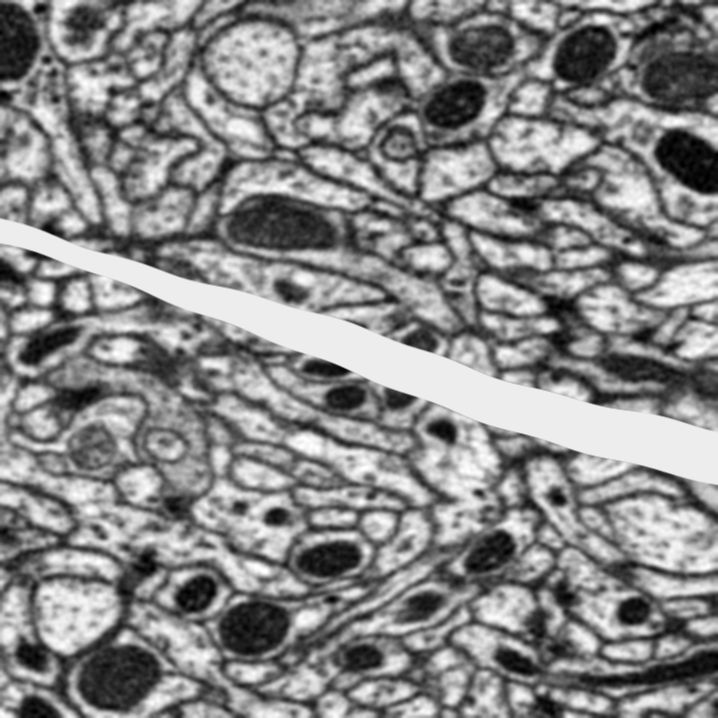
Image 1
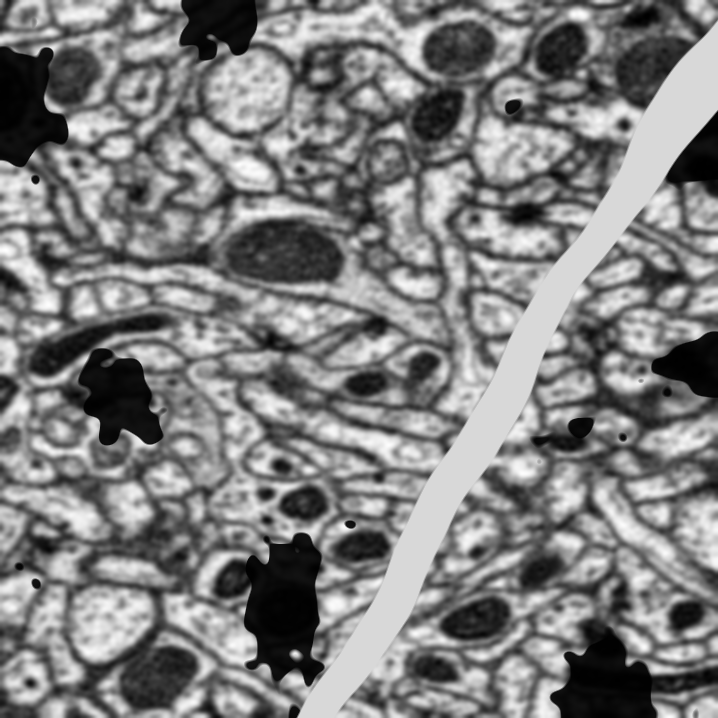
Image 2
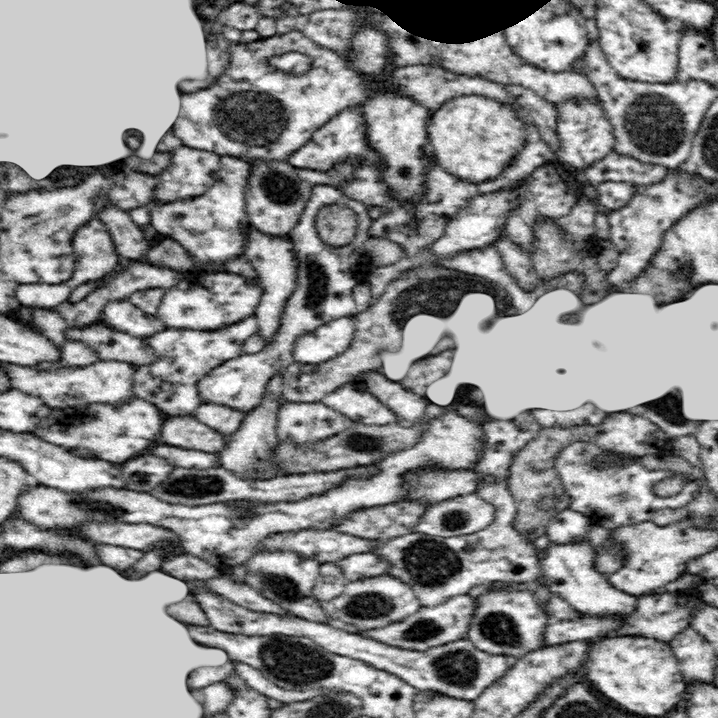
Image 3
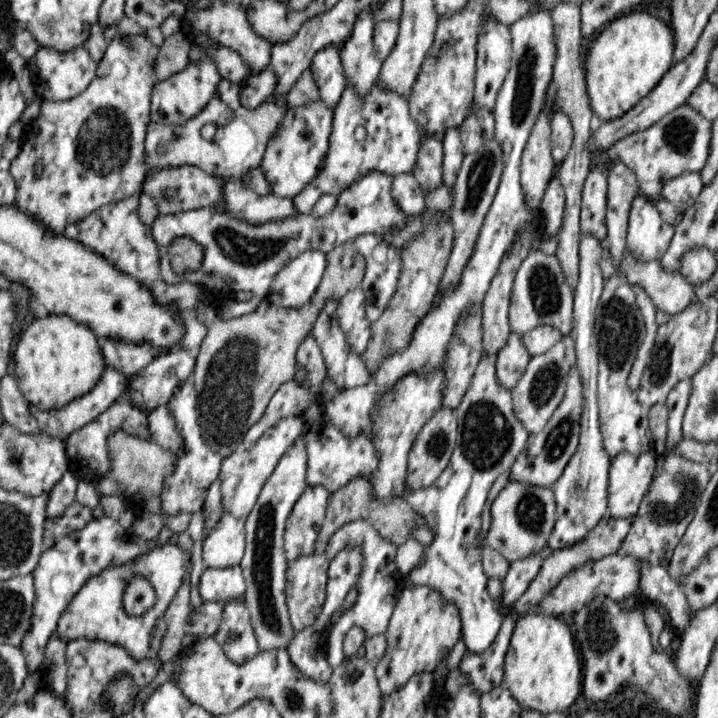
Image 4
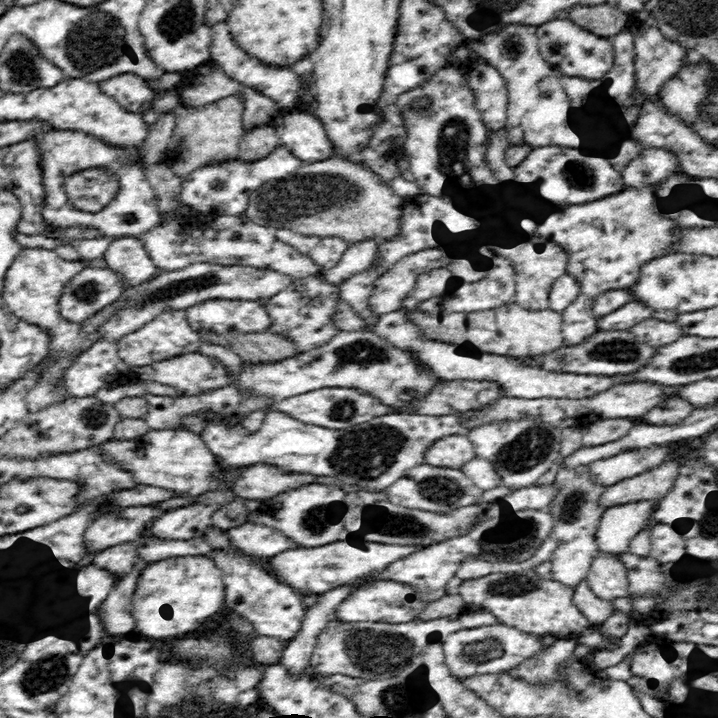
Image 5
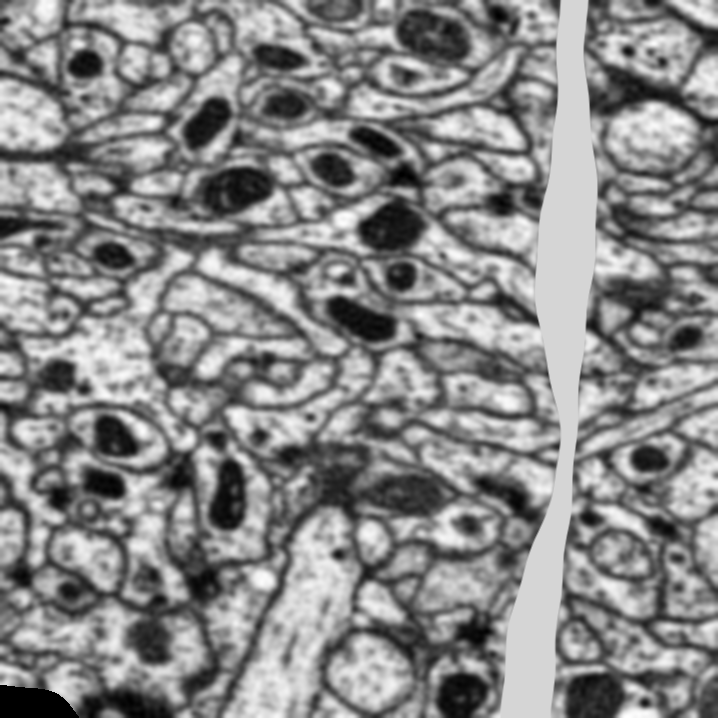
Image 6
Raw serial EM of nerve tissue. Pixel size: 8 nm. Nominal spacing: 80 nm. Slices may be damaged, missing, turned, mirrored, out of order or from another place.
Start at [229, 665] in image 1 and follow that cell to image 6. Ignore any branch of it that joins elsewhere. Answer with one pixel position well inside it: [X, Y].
[410, 76]

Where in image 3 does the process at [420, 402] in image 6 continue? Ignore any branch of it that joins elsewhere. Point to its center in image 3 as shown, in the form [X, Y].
[437, 569]

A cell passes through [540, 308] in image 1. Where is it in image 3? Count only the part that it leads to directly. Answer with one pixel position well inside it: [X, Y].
[328, 240]

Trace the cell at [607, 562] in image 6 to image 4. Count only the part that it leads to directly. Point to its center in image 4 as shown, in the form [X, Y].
[138, 598]

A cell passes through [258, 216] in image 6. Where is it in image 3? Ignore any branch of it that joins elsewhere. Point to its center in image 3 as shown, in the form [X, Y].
[285, 578]

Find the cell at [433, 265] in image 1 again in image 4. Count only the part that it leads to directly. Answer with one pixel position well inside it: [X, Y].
[292, 287]

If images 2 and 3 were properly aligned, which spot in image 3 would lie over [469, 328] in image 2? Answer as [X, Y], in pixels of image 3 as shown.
[261, 393]

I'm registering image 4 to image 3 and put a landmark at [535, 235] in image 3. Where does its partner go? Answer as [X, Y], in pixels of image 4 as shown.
[143, 449]

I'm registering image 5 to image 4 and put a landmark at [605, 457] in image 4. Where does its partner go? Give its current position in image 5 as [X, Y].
[390, 574]

